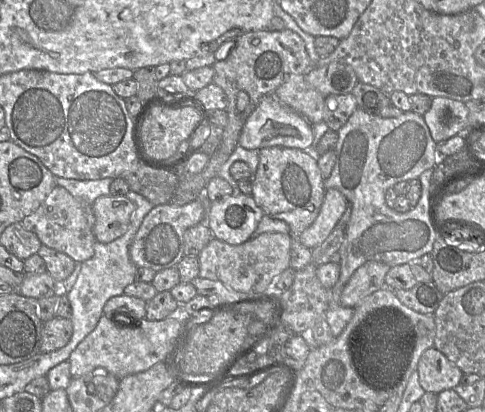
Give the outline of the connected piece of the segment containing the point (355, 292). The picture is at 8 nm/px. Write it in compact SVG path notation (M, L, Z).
M367 262L357 268L341 292L340 305L355 308L367 296L382 289L389 268L381 262Z

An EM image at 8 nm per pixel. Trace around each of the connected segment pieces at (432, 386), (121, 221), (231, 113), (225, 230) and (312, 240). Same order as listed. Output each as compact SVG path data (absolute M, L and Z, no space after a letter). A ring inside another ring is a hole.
M435 348L427 349L417 367L418 381L425 392L439 394L453 390L464 373Z
M100 196L91 205L95 222L93 233L96 241L110 243L128 230L135 205L126 196Z
M285 28L281 31L260 30L242 33L236 37L234 47L225 59L216 61L212 67L215 72L212 83L219 86L228 99L225 110L228 122L223 128L221 144L210 155L205 168L199 173L181 174L178 177L178 184L169 201L170 205L182 206L201 198L208 181L218 175L220 167L238 145L244 123L259 101L266 95L274 94L292 75L306 75L312 64L302 38Z
M242 193L231 195L223 201L213 201L205 212L205 223L211 230L214 238L231 245L238 245L249 240L258 223L264 216L264 212L250 195Z
M327 189L314 222L299 236L300 243L312 250L320 245L339 222L347 207L347 199L336 189Z

